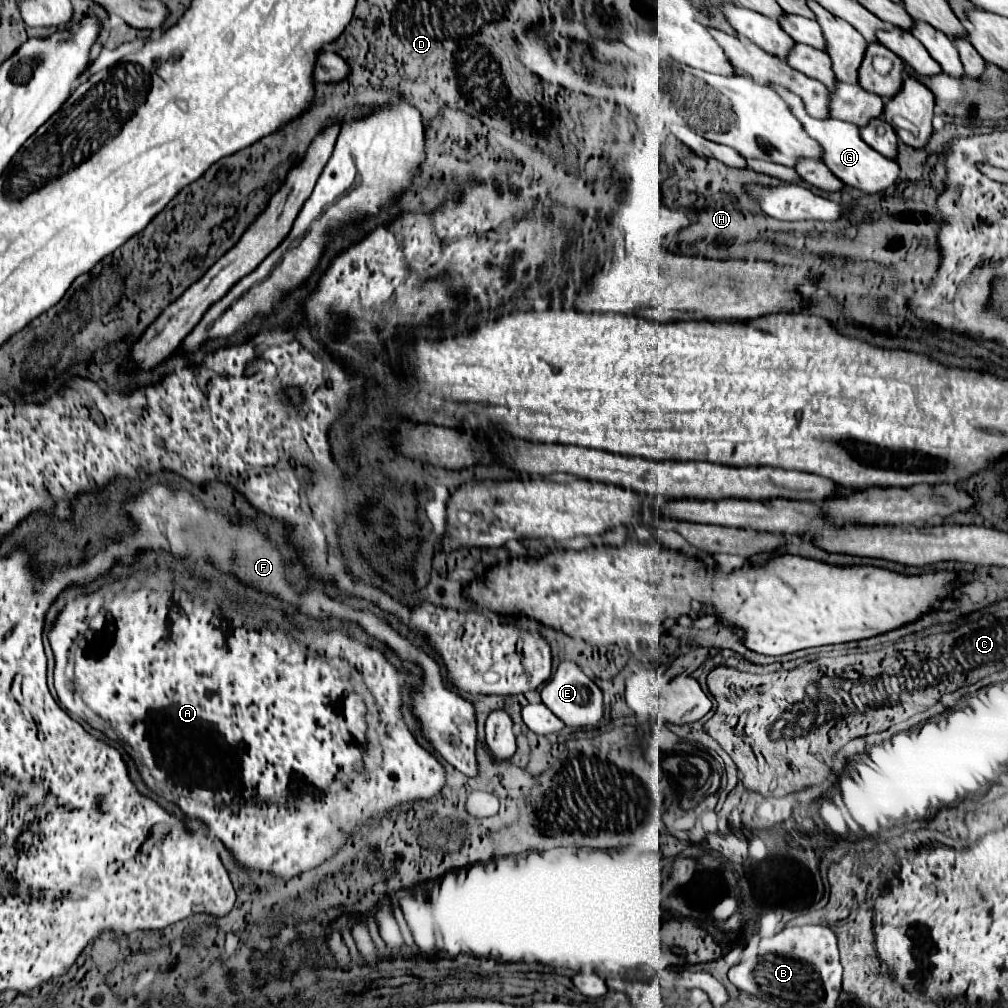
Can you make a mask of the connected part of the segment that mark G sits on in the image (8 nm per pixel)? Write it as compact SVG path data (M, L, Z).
M769 85L775 93L781 95L781 99L789 105L789 109L793 111L793 115L799 119L799 123L805 127L807 135L811 139L815 139L819 143L819 147L823 149L823 163L829 167L829 171L841 179L845 185L851 185L851 187L857 187L861 191L867 191L867 193L877 193L877 191L883 191L887 189L889 185L895 183L897 175L899 175L899 165L893 161L893 159L887 159L885 155L877 153L873 147L869 147L861 135L859 135L859 129L853 125L853 123L847 123L847 121L841 121L841 119L813 119L807 111L805 111L805 105L801 103L799 95L793 95L793 91L789 91L787 87L781 87L781 85Z

